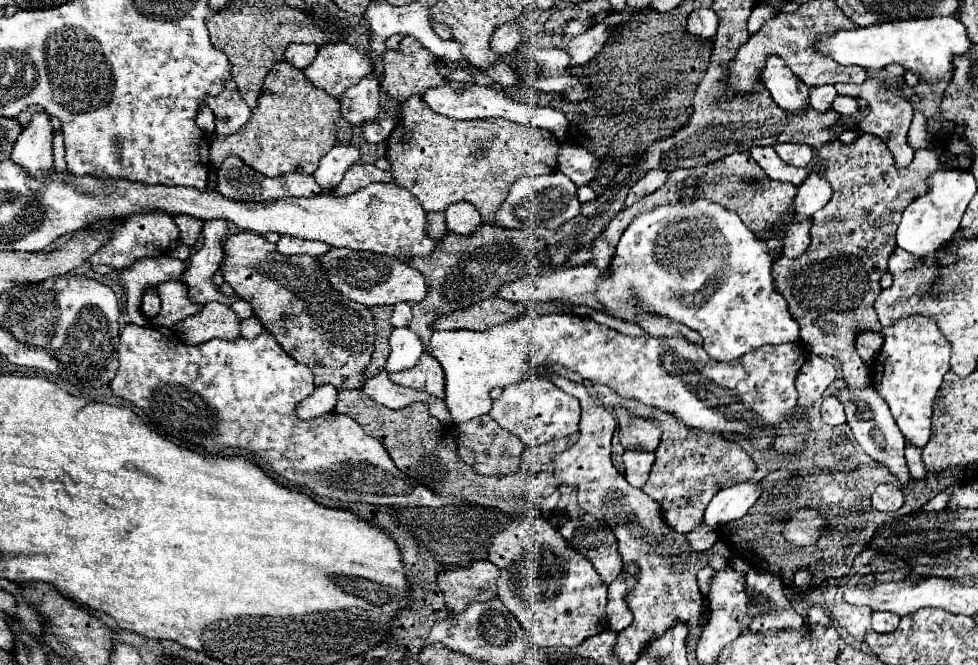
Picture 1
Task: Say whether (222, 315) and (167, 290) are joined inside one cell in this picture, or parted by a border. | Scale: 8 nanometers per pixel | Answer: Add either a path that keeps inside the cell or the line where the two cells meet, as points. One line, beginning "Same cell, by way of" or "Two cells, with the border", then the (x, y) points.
Two cells, with the border (174, 332), (175, 324), (189, 316), (196, 316), (200, 309), (203, 309), (203, 305)

